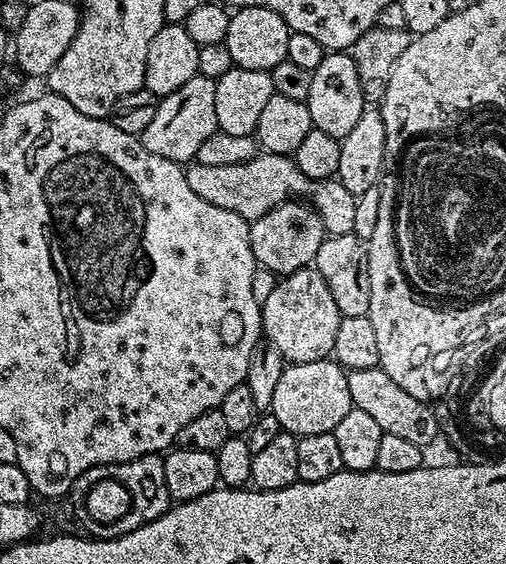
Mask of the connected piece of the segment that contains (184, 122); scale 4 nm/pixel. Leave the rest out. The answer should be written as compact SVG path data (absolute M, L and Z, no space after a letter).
M196 74L192 81L180 85L176 93L168 93L159 98L156 117L152 117L148 129L144 129L140 138L148 153L156 153L156 157L164 157L173 163L186 165L195 158L200 145L217 130L216 82Z

